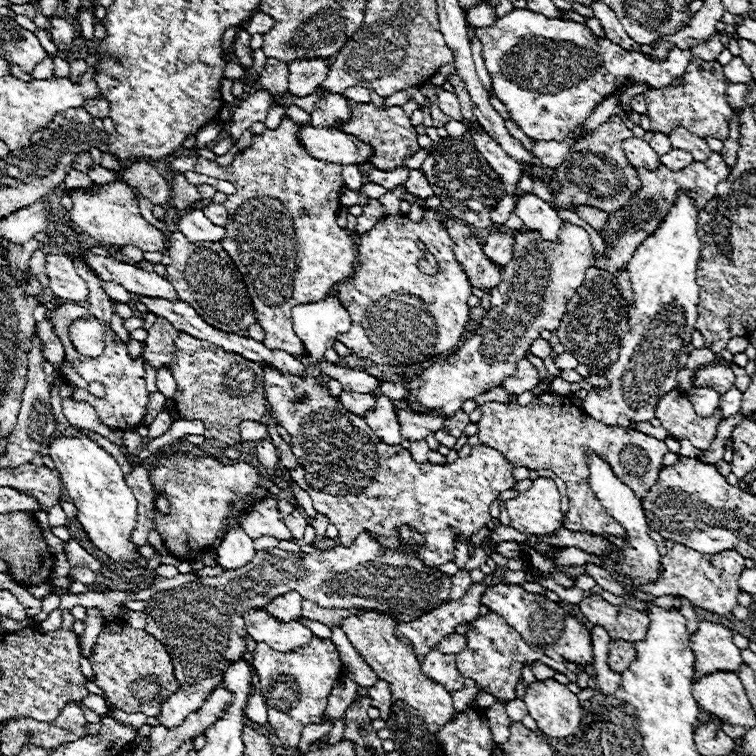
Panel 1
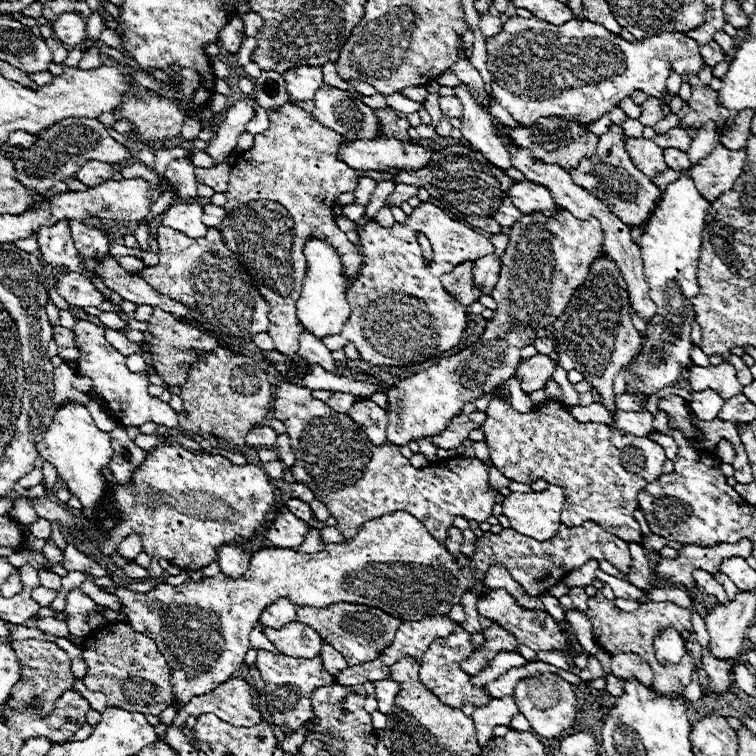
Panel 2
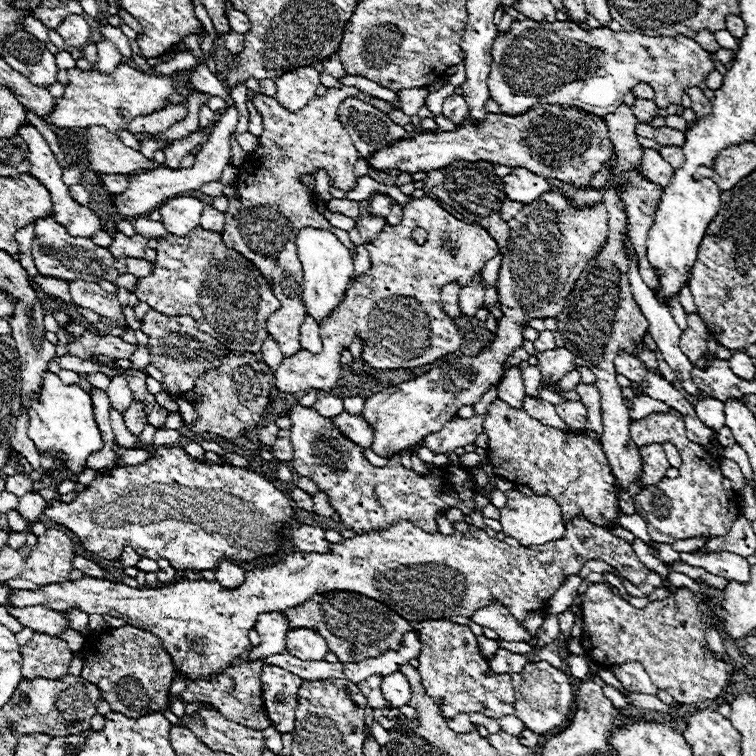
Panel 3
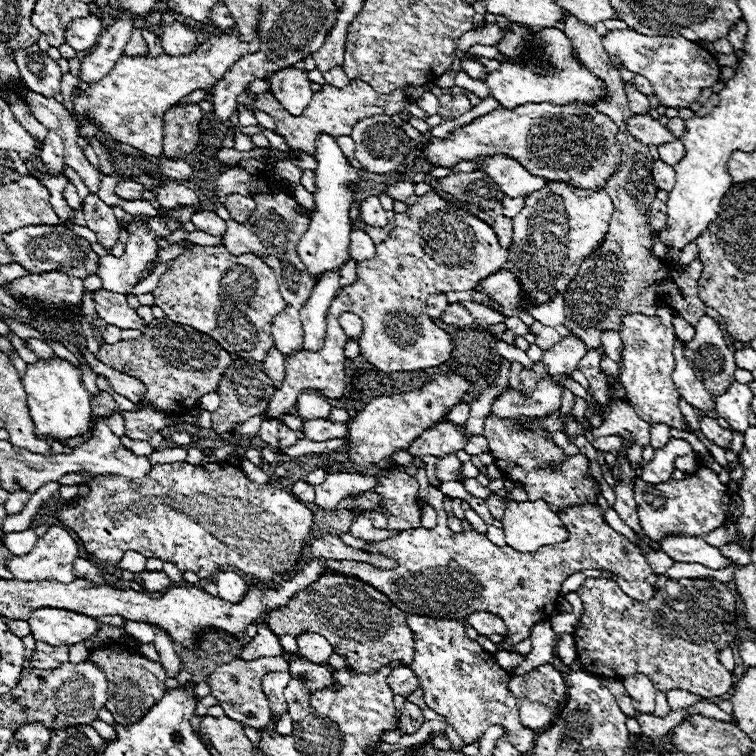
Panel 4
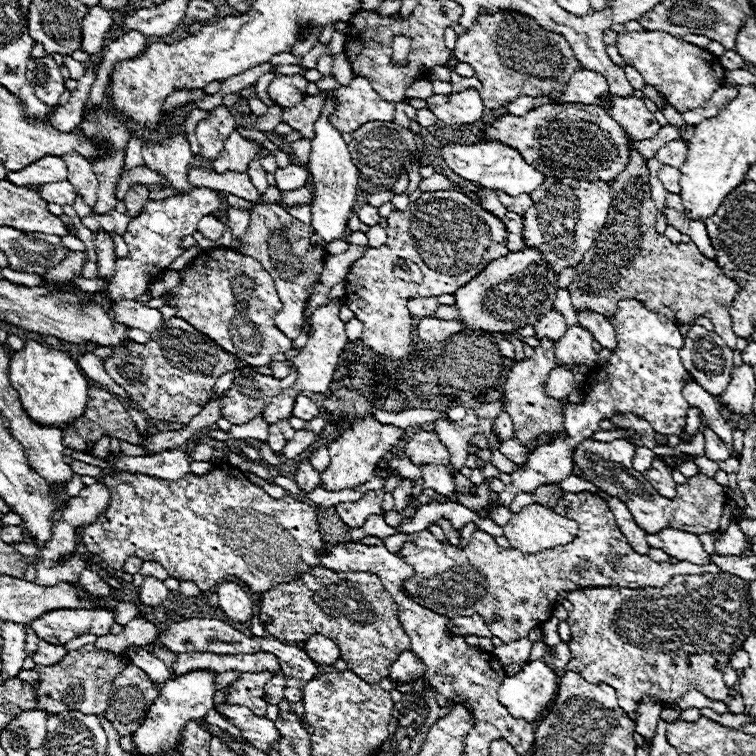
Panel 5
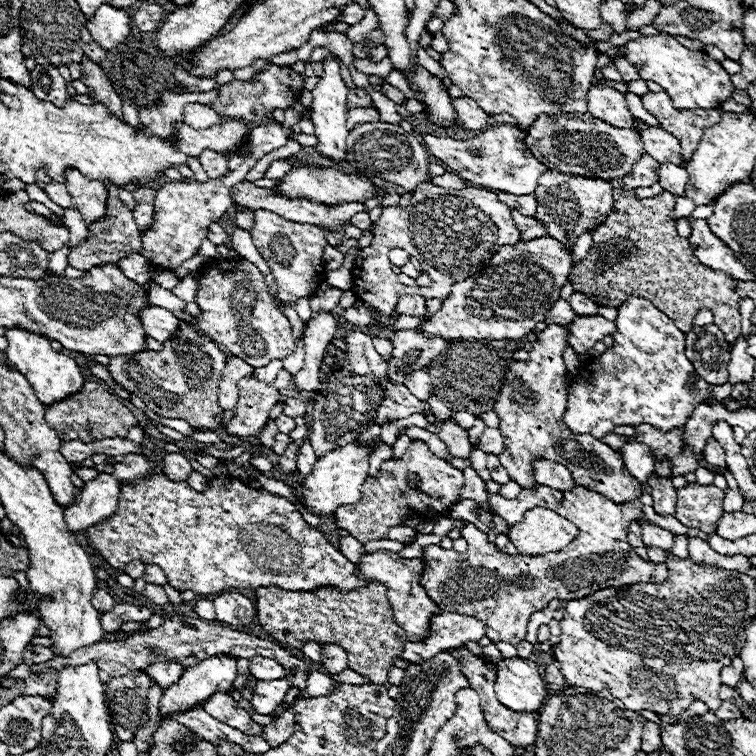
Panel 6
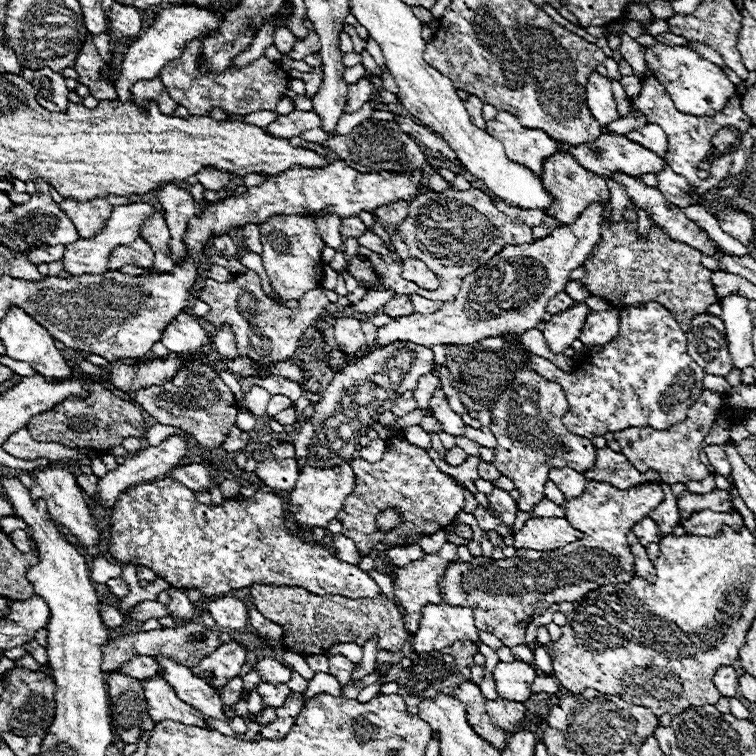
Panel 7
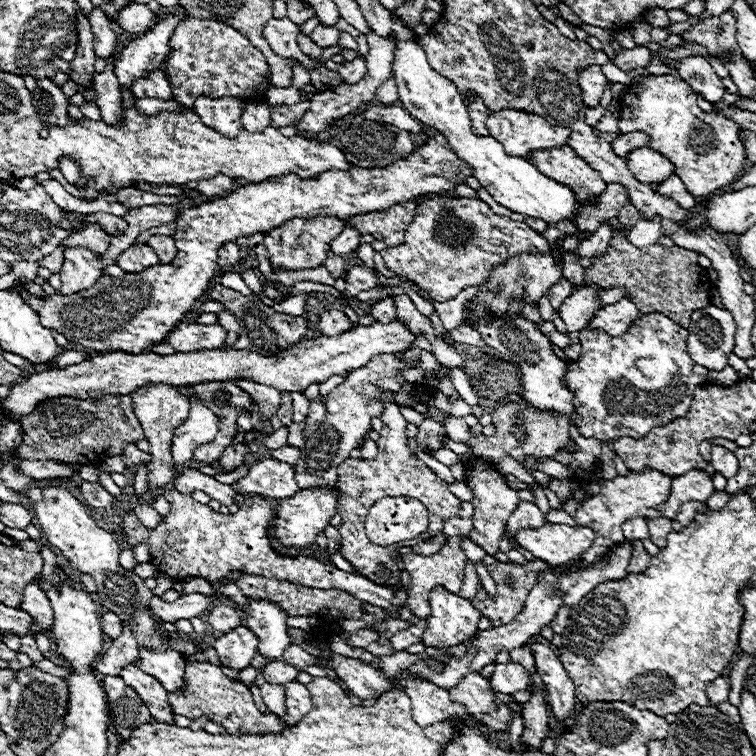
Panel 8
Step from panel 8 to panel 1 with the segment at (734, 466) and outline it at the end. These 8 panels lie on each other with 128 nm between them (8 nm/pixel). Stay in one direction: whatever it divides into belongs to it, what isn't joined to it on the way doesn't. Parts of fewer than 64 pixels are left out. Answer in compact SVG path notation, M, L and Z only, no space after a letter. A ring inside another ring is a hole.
M696 386L690 390L684 390L684 394L692 402L698 416L710 416L716 410L718 398L720 398L718 392L714 392L712 388L696 388Z

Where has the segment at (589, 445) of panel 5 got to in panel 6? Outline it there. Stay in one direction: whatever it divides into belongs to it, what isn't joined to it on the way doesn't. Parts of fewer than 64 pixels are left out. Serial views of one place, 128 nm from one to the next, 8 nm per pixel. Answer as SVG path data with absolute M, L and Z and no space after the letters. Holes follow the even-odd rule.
M548 326L540 332L534 348L528 352L528 362L512 362L508 368L498 402L494 404L494 412L502 420L500 434L504 438L504 452L498 458L512 480L522 488L534 488L532 462L538 458L550 458L570 468L576 484L592 488L616 504L626 504L634 498L638 500L644 484L628 472L622 454L594 436L572 434L562 422L568 394L564 386L566 366L562 360L562 350L568 346L566 338L568 328ZM686 484L684 488L678 488L678 512L676 518L686 528L698 528L702 532L712 534L718 526L722 510L724 490L716 488L714 484L702 486L702 484Z

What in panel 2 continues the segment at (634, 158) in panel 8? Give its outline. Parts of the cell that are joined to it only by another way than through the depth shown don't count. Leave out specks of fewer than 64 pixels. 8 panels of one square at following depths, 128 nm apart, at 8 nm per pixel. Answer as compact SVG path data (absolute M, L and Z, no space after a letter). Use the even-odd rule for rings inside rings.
M440 96L440 110L444 118L460 118L462 116L462 104L456 96ZM540 118L534 126L526 128L526 126L518 126L518 128L506 128L510 132L510 136L514 138L514 142L522 148L530 148L532 156L550 164L560 164L562 168L576 168L580 158L584 156L592 156L592 152L596 152L596 144L598 144L598 136L590 134L584 130L584 124L576 124L576 122L566 122L560 118ZM346 140L338 148L338 160L354 170L390 170L390 168L422 168L430 162L432 148L404 144L398 140Z

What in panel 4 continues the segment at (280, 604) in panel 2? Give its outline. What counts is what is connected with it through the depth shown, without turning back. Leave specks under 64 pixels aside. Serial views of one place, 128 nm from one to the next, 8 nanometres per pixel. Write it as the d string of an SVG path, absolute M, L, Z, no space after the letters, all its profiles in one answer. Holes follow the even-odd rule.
M262 622L258 624L258 636L246 644L246 648L238 654L238 658L256 660L260 656L280 656L280 654L282 654L280 638L270 630L266 622Z

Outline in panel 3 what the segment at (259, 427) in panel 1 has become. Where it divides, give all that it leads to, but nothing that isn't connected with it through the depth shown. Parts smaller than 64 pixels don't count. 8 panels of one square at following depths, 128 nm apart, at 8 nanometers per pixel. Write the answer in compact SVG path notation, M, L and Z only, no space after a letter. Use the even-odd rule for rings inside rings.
M268 422L268 424L264 424L262 428L258 428L258 440L260 440L262 444L266 444L266 446L274 446L278 430L280 430L280 428L278 428L274 422Z

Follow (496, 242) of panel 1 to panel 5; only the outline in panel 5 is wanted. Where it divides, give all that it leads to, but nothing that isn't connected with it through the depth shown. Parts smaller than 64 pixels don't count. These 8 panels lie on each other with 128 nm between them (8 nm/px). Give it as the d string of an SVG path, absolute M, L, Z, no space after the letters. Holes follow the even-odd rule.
M420 318L416 320L416 334L424 344L440 344L450 334L464 330L462 320L438 320L438 318Z

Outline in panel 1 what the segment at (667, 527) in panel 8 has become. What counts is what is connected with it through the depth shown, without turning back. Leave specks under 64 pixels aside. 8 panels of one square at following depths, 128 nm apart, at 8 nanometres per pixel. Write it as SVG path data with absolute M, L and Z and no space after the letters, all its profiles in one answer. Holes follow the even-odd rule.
M552 392L536 396L528 406L486 402L480 410L482 418L478 422L478 438L484 446L500 450L514 468L526 466L528 470L552 470L566 482L568 512L564 516L564 526L572 532L592 532L616 538L624 536L624 528L606 514L604 506L596 500L592 488L588 486L588 464L584 460L588 450L600 452L608 458L616 476L620 476L620 480L624 480L624 484L628 484L640 498L656 484L662 468L662 456L668 452L662 440L648 434L604 428L600 422L592 420L574 406L568 396Z

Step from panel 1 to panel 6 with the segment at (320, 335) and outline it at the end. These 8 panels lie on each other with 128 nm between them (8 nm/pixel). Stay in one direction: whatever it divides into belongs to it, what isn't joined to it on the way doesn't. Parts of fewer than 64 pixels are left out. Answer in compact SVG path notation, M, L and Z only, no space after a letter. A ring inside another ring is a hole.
M326 58L324 60L324 76L320 78L320 82L316 84L316 88L312 90L314 102L310 104L312 108L312 122L316 128L316 150L320 152L322 158L332 160L332 162L346 162L346 136L348 136L348 128L346 128L346 102L348 102L348 88L340 76L340 66L334 58Z

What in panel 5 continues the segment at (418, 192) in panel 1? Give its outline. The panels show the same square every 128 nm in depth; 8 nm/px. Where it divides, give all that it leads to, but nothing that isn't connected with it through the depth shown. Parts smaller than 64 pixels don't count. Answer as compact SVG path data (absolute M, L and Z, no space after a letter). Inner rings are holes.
M370 204L360 206L360 208L356 210L356 216L358 216L358 218L360 218L360 222L362 222L362 224L366 224L366 226L376 226L376 224L380 224L378 208L374 208L374 206L370 206Z

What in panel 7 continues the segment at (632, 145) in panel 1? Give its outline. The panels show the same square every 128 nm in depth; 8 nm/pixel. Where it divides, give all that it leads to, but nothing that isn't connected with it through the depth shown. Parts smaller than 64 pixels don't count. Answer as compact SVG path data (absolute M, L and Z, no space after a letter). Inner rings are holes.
M664 164L664 170L658 172L658 188L664 194L668 202L674 206L690 206L690 186L688 180L680 174L676 174L668 164Z

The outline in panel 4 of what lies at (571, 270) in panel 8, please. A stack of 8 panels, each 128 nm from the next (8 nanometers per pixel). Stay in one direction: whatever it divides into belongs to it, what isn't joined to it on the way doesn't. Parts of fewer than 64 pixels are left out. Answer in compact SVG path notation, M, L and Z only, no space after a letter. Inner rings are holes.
M604 332L602 334L602 342L604 342L604 348L606 348L606 356L612 358L616 364L620 364L622 352L624 352L620 334L618 332Z

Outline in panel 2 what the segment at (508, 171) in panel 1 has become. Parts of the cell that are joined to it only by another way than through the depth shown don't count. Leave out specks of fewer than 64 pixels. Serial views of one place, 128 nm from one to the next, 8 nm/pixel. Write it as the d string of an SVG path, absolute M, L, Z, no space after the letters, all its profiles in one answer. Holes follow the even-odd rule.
M456 86L454 88L454 96L462 102L462 136L466 138L466 142L484 154L484 158L488 158L496 168L500 170L508 170L512 166L510 156L506 152L506 148L502 146L500 138L494 134L494 126L490 122L490 116L486 114L486 110L474 102L474 98L468 94L466 86Z

